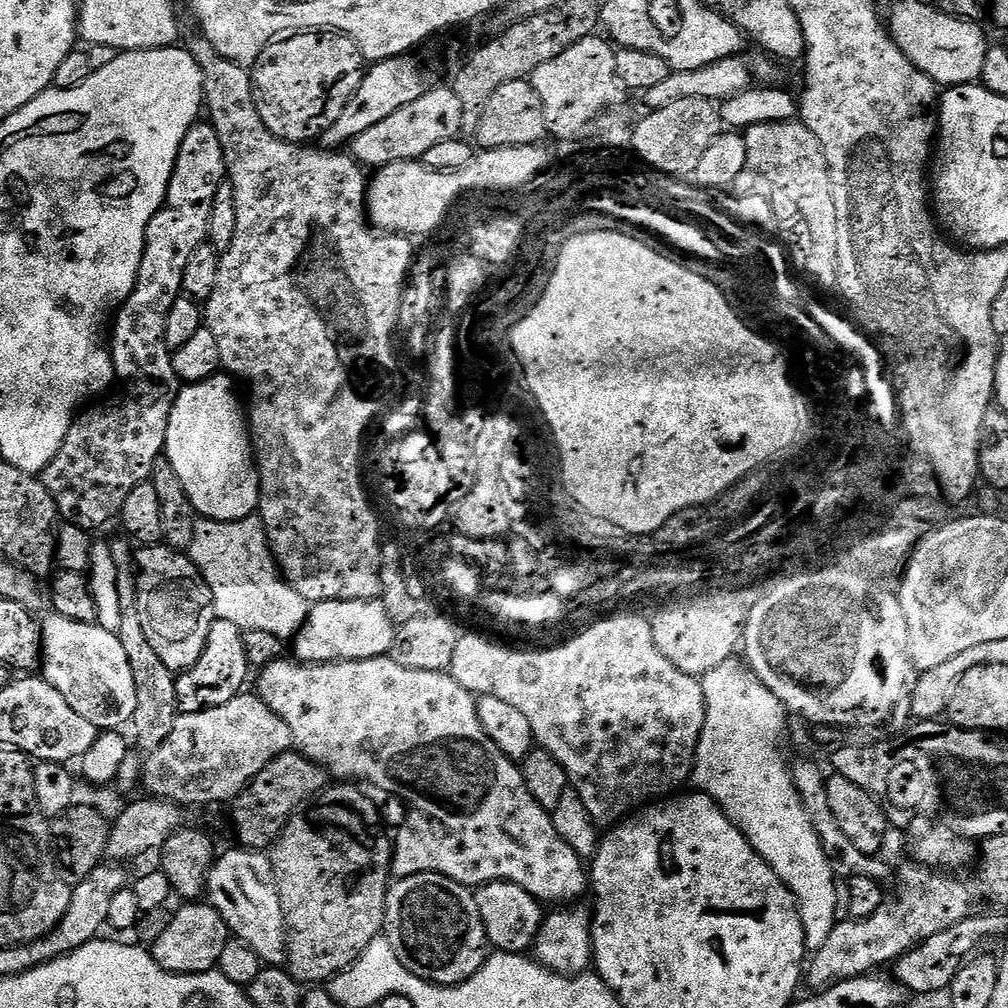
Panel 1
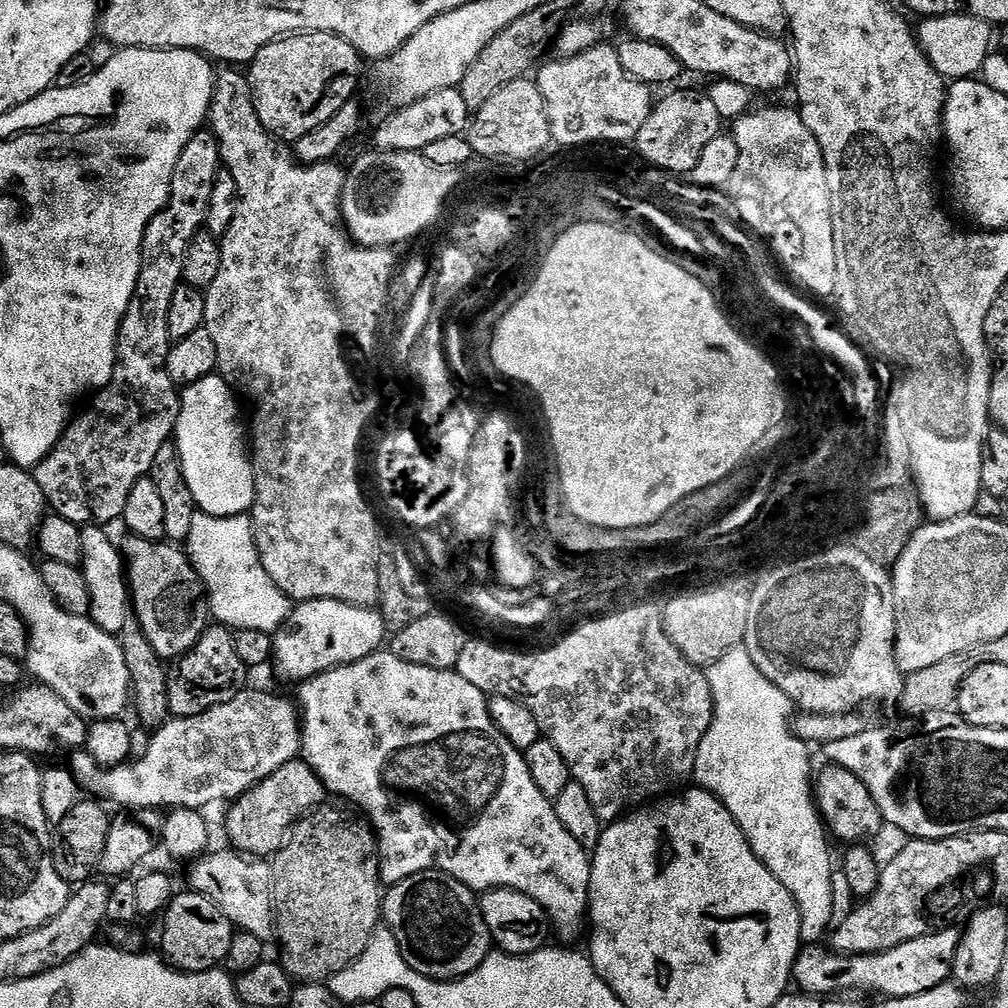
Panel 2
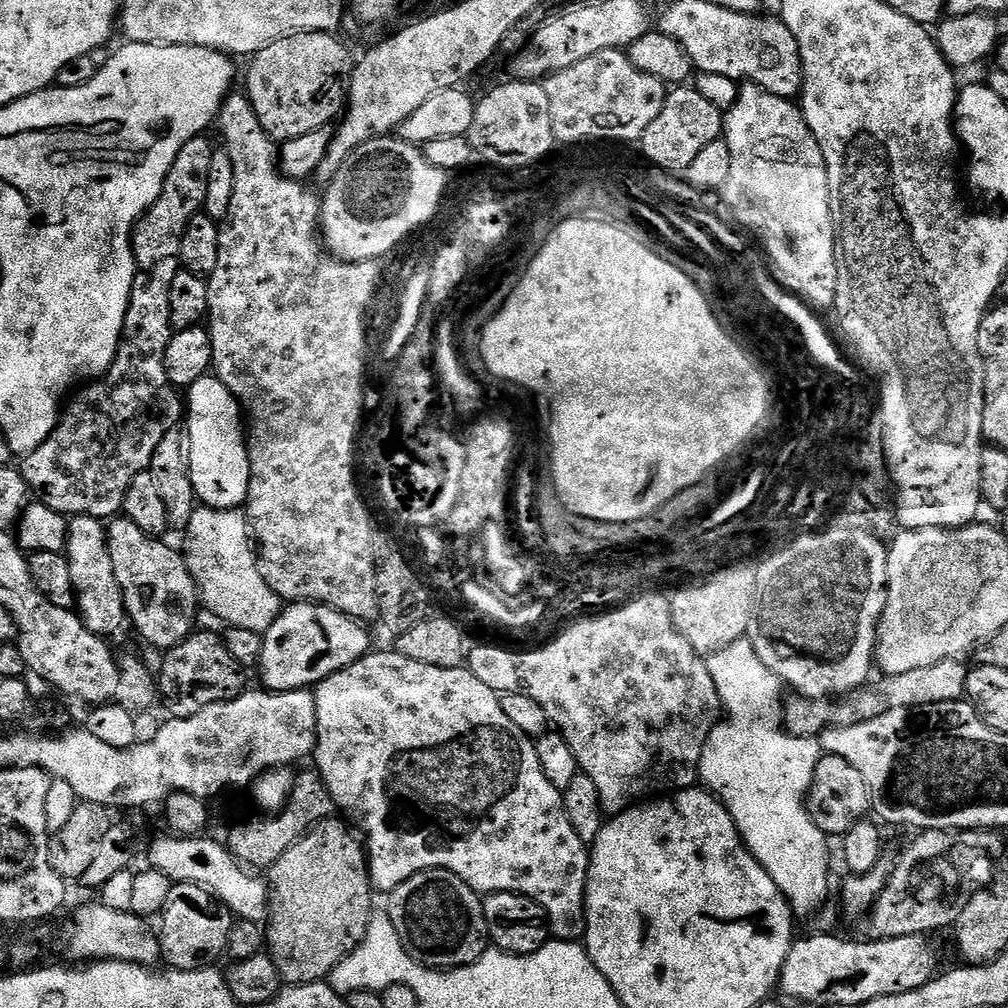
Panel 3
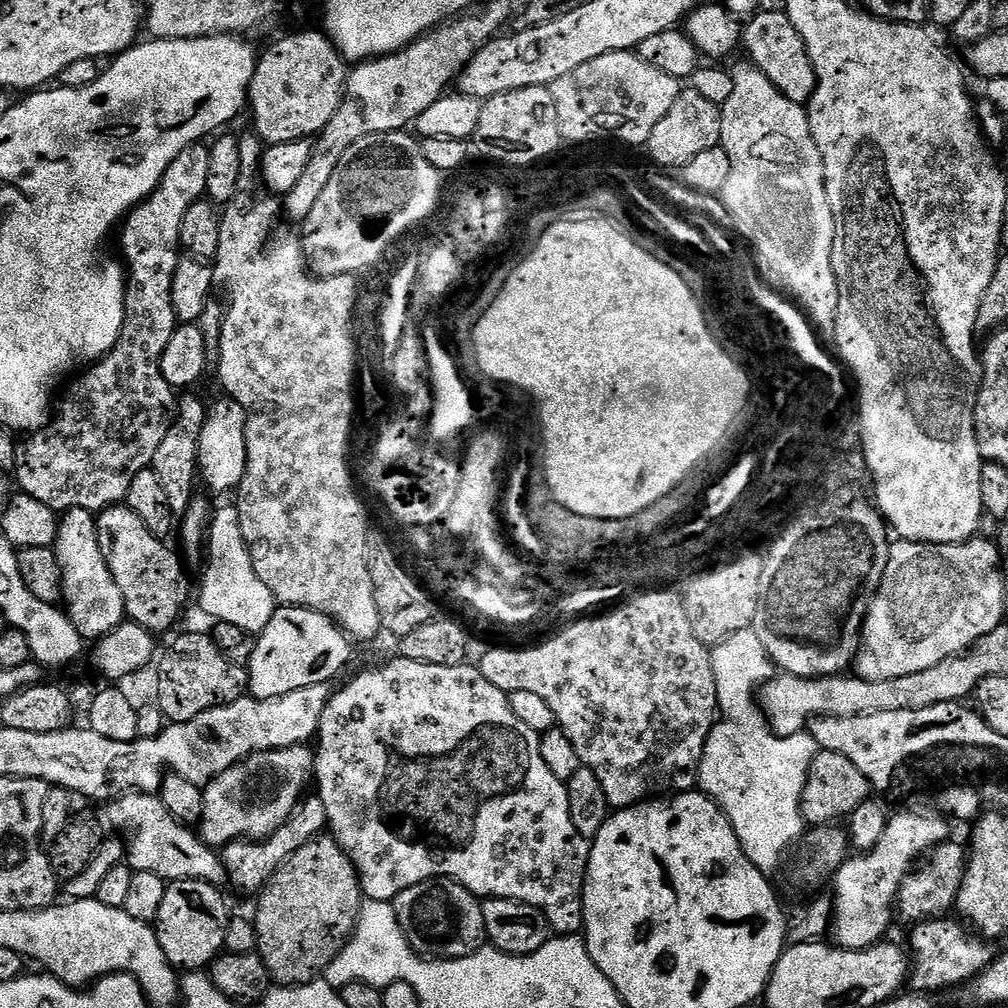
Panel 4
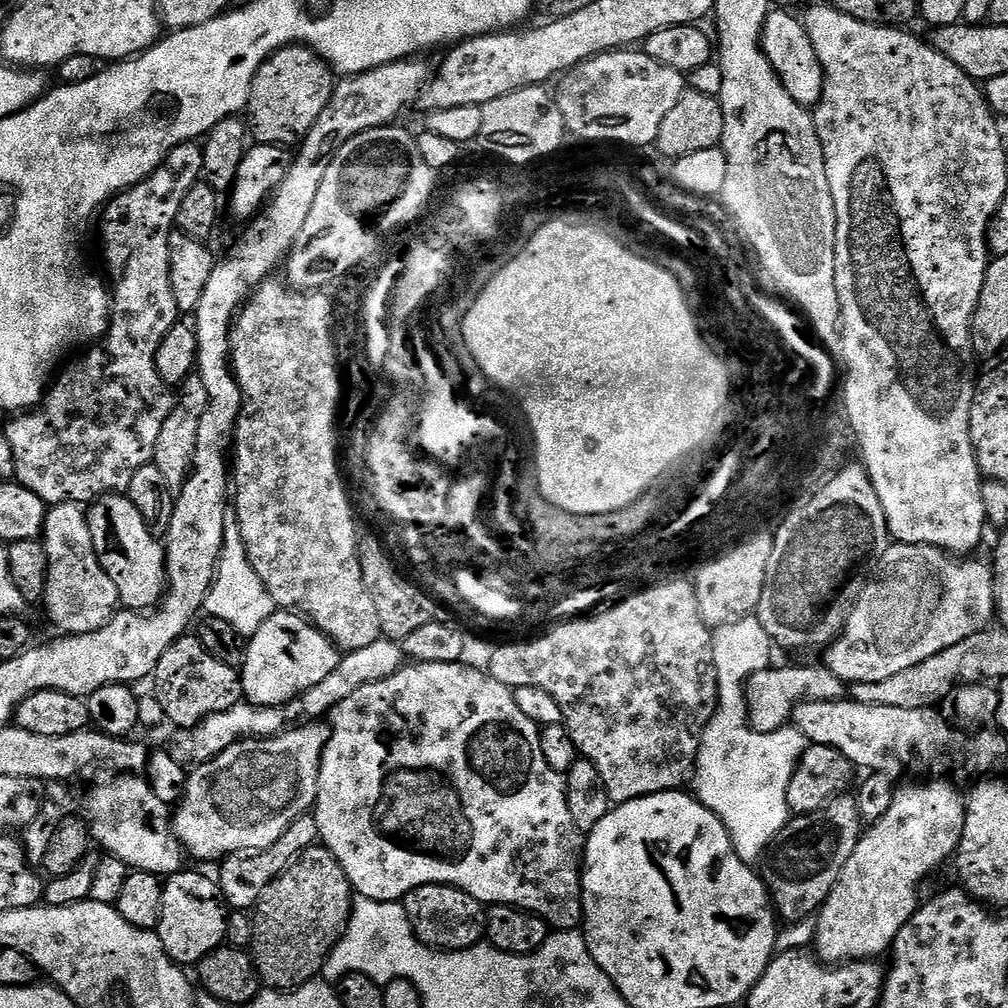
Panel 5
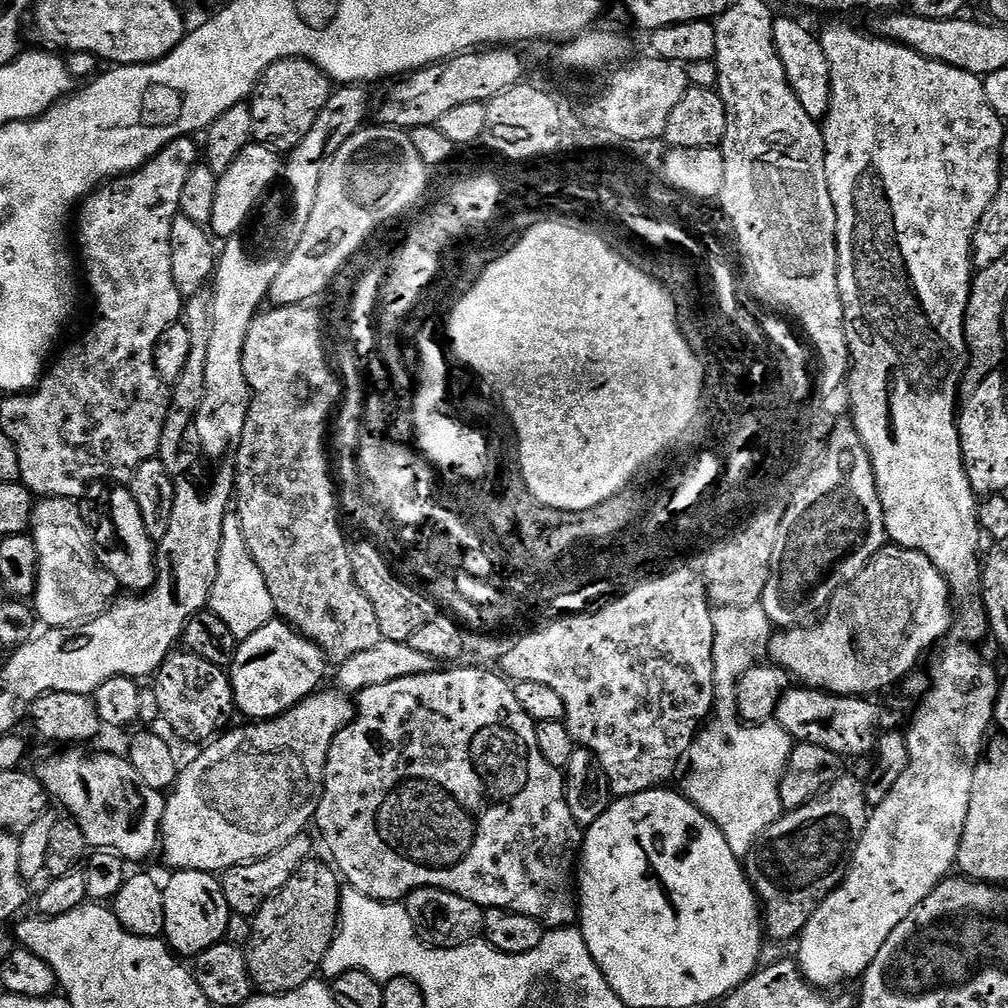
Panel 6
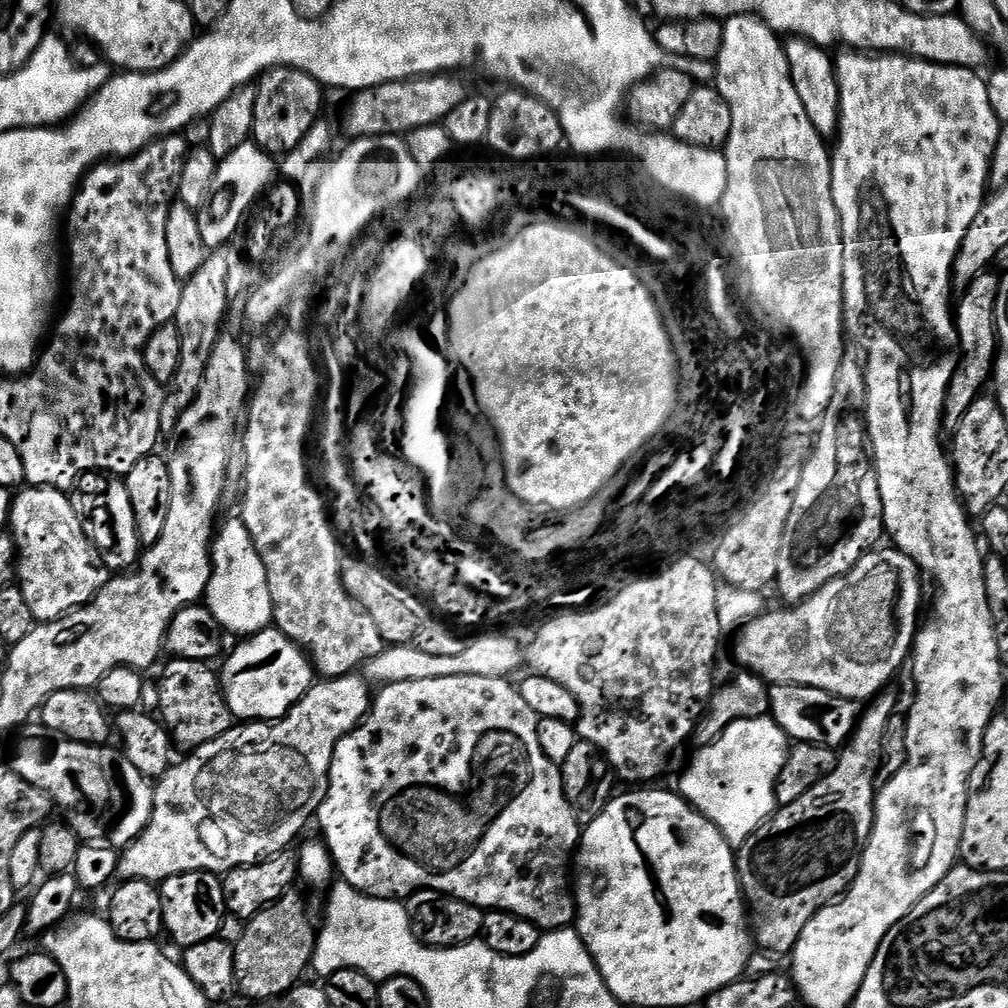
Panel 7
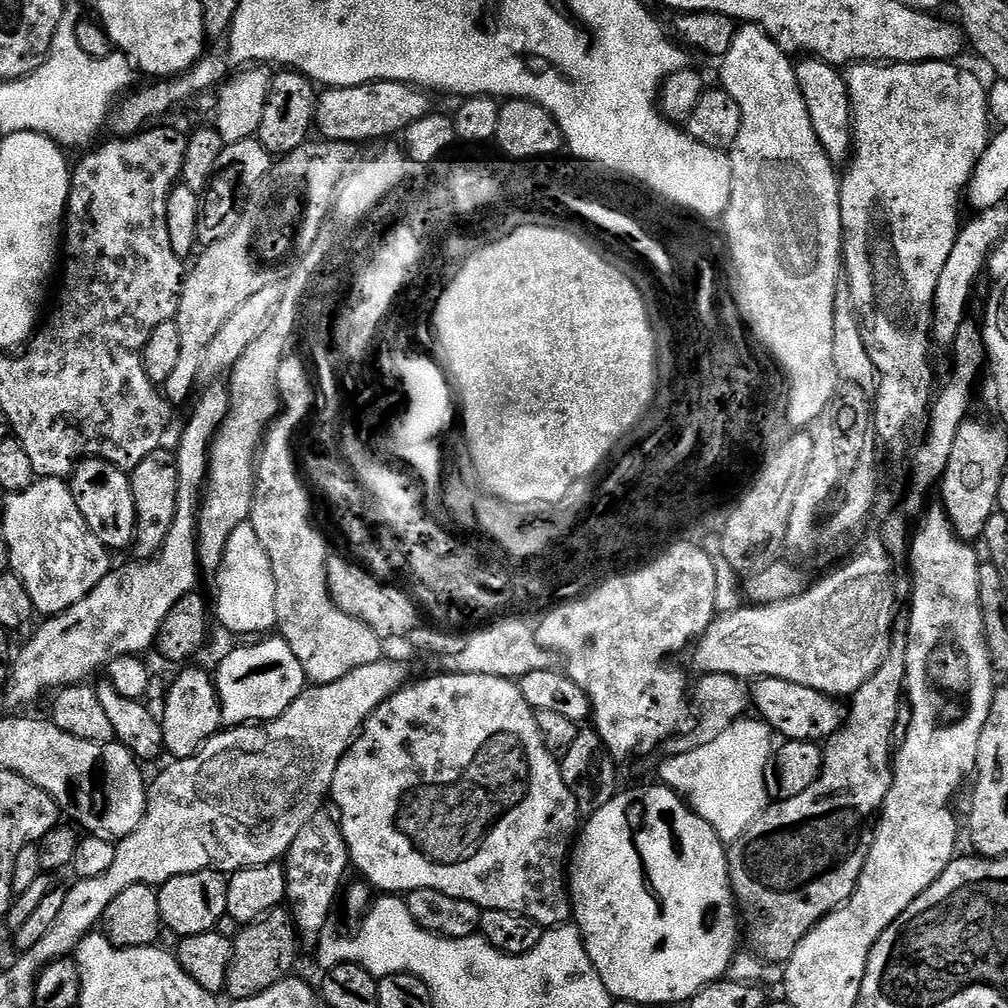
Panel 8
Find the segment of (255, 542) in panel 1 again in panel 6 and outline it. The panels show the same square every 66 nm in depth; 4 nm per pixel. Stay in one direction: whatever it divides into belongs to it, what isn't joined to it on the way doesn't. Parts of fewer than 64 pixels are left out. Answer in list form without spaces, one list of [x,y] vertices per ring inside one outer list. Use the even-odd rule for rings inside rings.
[[[235,514],[227,516],[222,526],[222,550],[218,558],[218,574],[208,599],[208,608],[215,616],[222,618],[226,626],[230,626],[237,641],[262,630],[262,626],[266,626],[276,616],[274,598],[270,598],[270,586],[266,586],[262,570],[258,570],[258,562],[254,562],[246,546],[240,518]]]

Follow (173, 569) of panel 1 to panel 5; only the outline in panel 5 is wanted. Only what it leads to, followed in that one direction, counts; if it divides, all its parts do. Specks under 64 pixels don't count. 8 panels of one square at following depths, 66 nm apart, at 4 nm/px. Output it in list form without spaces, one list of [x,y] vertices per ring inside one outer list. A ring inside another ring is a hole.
[[[110,492],[92,501],[86,515],[97,560],[117,587],[119,603],[134,612],[155,609],[168,587],[164,545],[150,534],[146,522],[142,522],[142,514],[138,514],[138,506],[127,495]]]

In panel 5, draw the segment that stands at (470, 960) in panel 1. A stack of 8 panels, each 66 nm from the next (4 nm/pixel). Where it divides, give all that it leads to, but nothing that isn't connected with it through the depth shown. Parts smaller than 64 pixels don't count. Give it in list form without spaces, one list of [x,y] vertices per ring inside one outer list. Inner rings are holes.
[[[427,884],[415,888],[403,901],[416,940],[425,948],[441,952],[461,952],[481,943],[486,936],[486,908],[461,888],[449,884]]]

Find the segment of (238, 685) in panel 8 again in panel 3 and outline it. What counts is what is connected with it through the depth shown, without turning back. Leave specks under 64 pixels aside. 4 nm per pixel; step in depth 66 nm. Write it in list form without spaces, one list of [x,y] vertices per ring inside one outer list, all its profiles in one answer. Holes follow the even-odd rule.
[[[289,603],[281,611],[280,617],[269,626],[267,632],[263,633],[262,658],[258,665],[258,673],[260,672],[261,678],[264,679],[263,687],[269,692],[292,692],[296,688],[311,689],[313,686],[321,684],[330,674],[334,674],[368,655],[373,644],[364,628],[367,627],[361,621],[353,620],[352,617],[328,608],[324,604]]]

